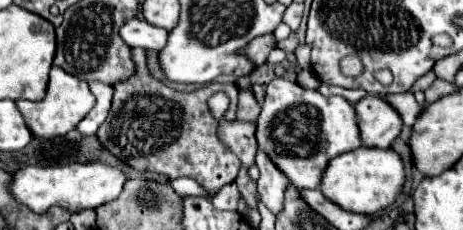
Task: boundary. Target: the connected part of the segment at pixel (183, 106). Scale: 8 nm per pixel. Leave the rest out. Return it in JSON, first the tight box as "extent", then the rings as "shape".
{"extent":[96,49,240,195],"shape":[[[132,49],[132,61],[134,75],[114,83],[110,115],[96,133],[100,145],[136,171],[160,173],[168,179],[192,177],[210,195],[226,183],[232,183],[240,171],[240,163],[238,157],[234,157],[232,151],[226,149],[218,139],[218,119],[210,115],[208,99],[214,93],[224,91],[230,97],[230,107],[224,113],[224,119],[232,121],[236,119],[238,87],[234,83],[210,83],[196,91],[180,93],[150,77],[144,49]]]}

